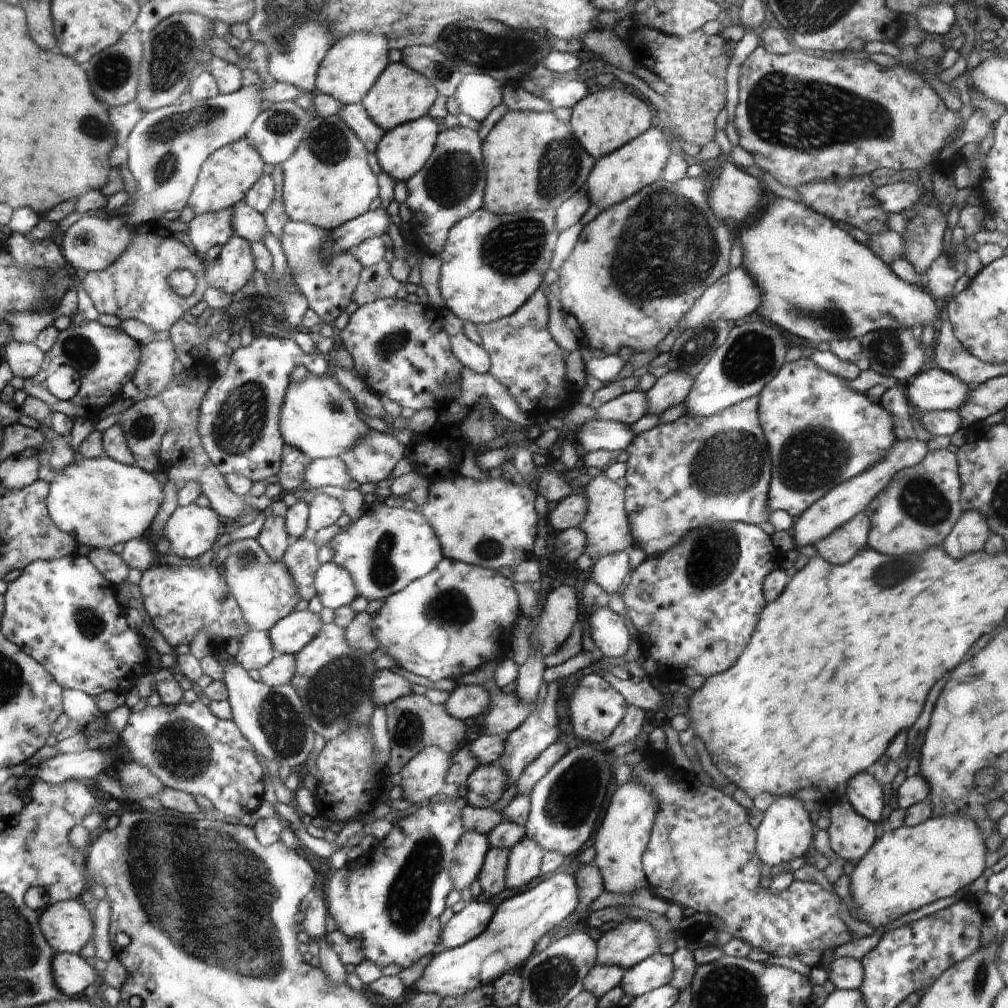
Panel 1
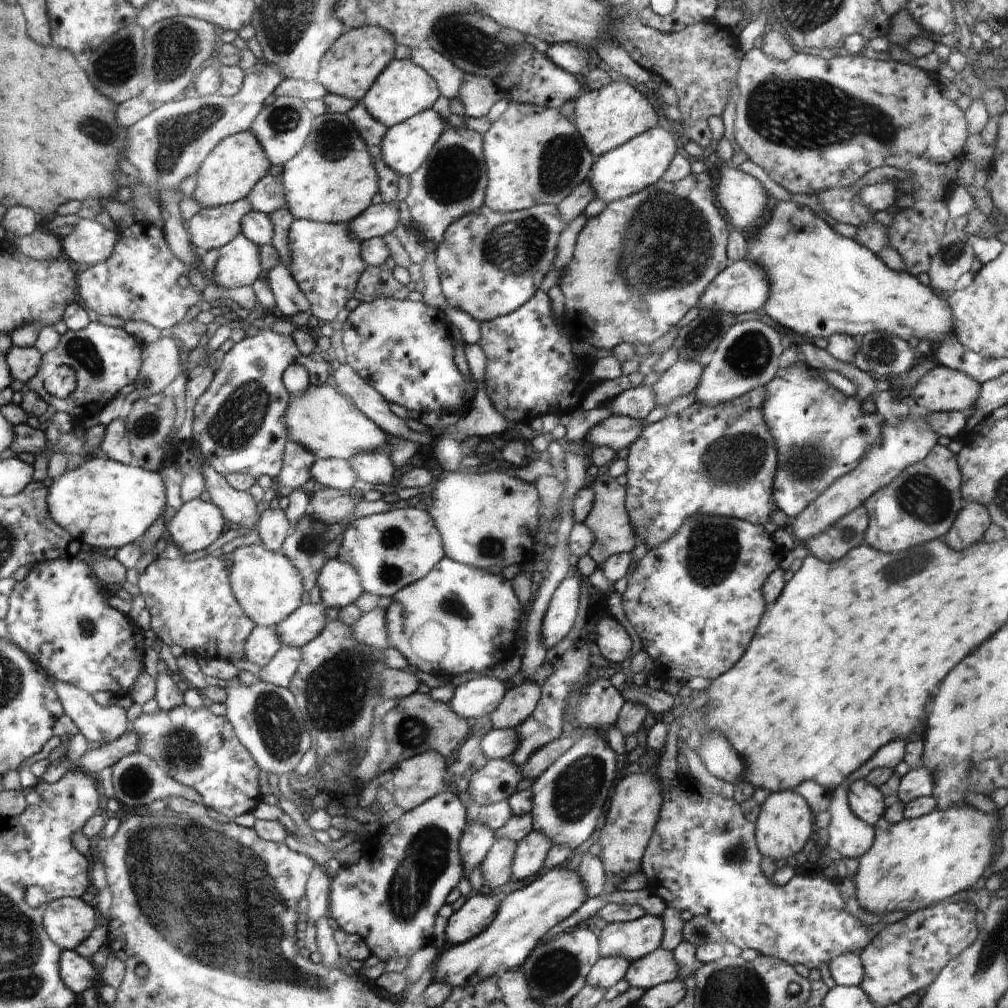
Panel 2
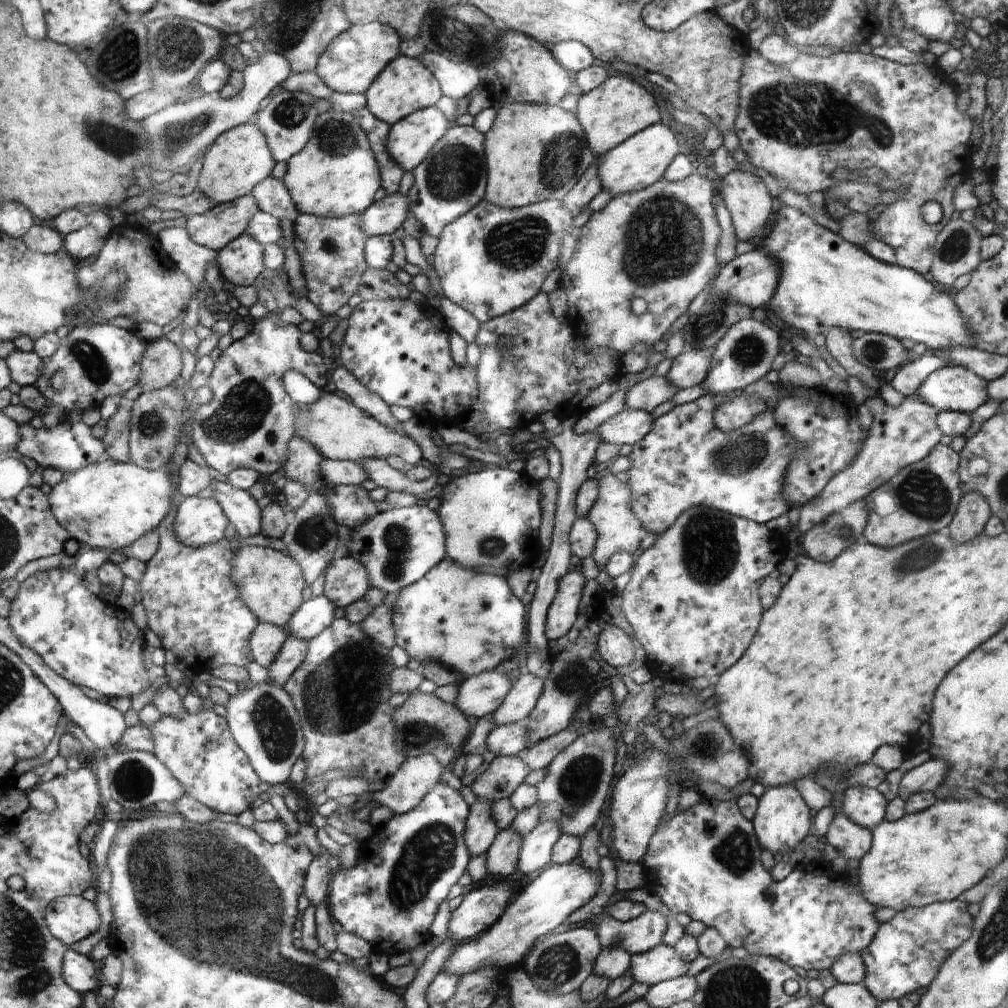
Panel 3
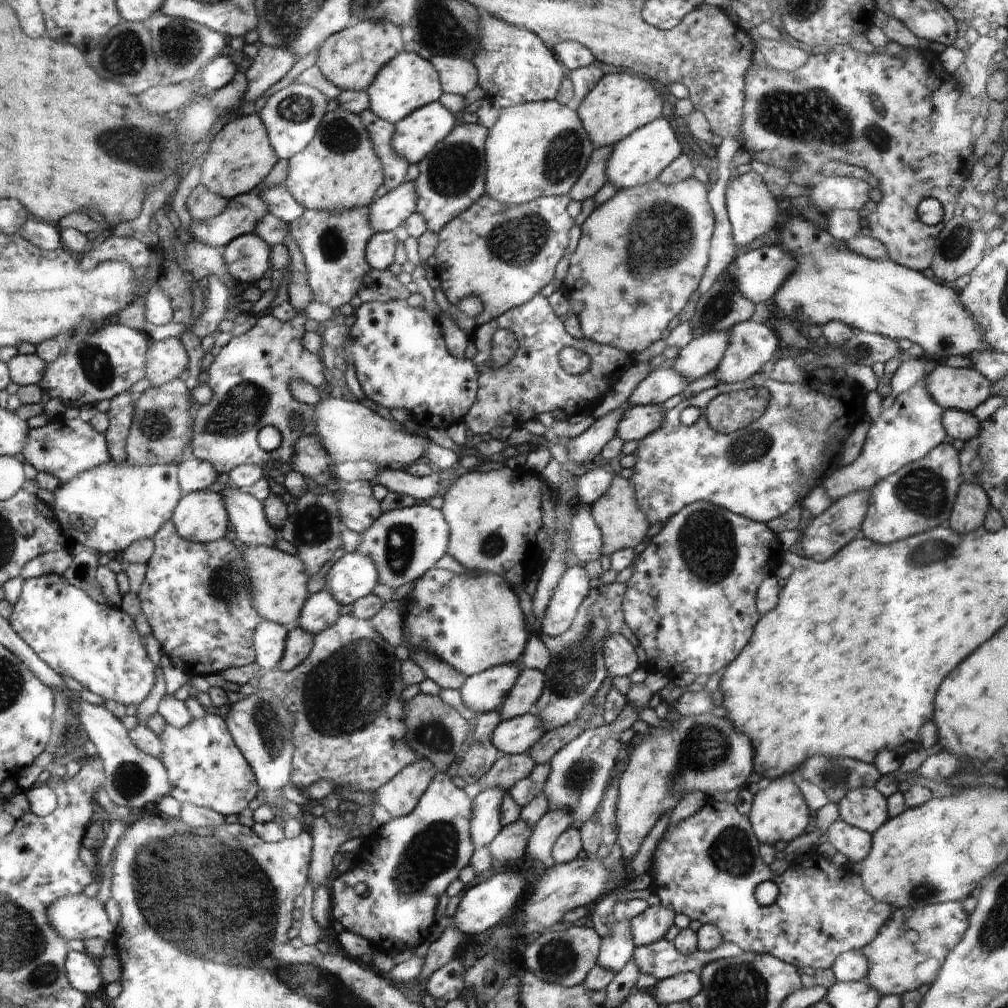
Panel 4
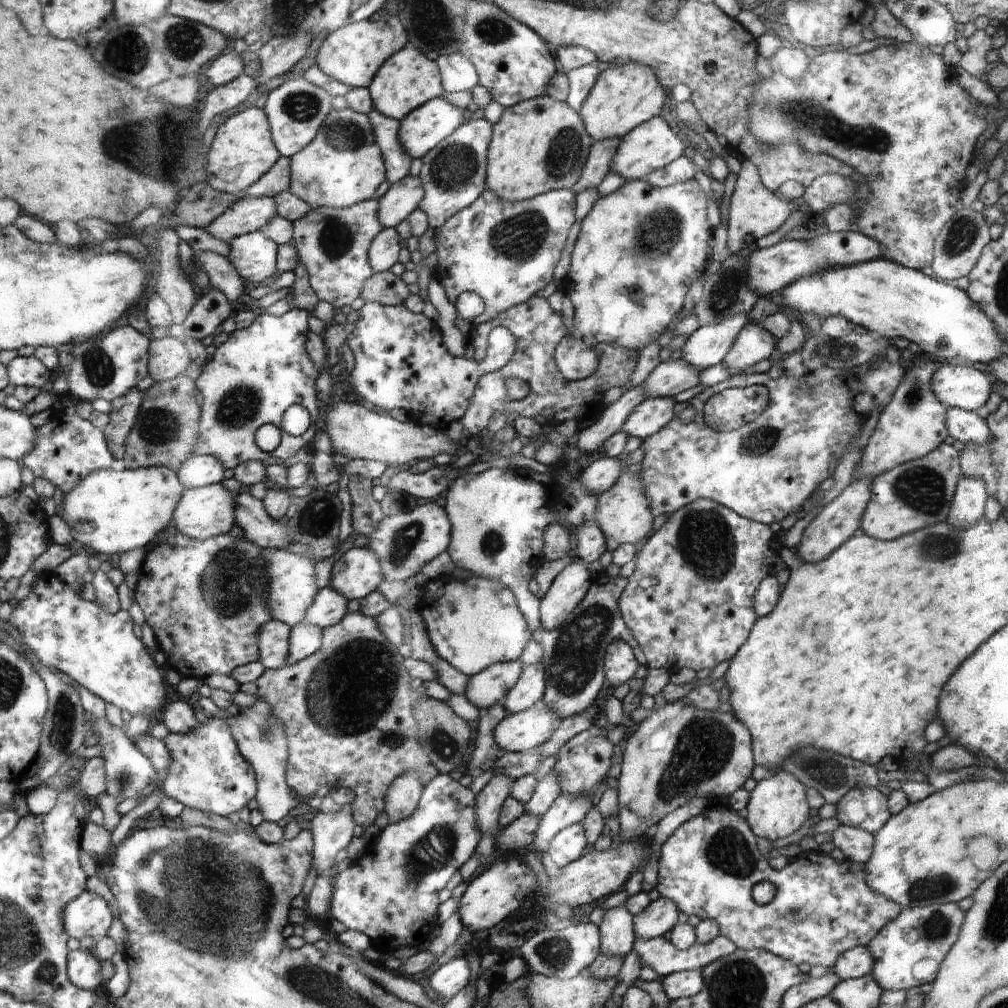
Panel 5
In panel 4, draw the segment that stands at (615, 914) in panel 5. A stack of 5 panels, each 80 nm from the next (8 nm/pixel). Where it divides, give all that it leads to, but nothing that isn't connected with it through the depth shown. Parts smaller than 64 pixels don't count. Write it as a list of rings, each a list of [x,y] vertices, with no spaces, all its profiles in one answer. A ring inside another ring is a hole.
[[[616,919],[607,935],[601,937],[597,963],[614,973],[620,972],[633,958],[634,949],[629,921]]]

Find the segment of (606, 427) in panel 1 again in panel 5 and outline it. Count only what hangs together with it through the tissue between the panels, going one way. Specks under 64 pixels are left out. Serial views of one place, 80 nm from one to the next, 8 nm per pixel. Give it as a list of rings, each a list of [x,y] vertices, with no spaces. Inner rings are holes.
[[[674,398],[644,399],[624,421],[621,430],[629,437],[636,436],[640,440],[652,437],[660,429],[664,429],[673,420],[677,412]]]

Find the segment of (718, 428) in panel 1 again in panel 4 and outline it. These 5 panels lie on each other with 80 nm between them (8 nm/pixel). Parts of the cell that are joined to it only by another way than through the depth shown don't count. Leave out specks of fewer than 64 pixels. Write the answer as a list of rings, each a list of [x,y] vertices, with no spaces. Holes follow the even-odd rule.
[[[763,373],[754,374],[745,382],[731,384],[719,382],[717,386],[674,406],[667,412],[661,428],[638,442],[638,448],[633,455],[636,464],[631,466],[632,476],[629,479],[635,487],[637,502],[641,510],[646,513],[650,525],[664,525],[674,517],[674,514],[697,501],[712,502],[715,506],[724,507],[725,510],[760,523],[768,523],[782,517],[796,504],[798,498],[802,498],[804,484],[814,482],[814,478],[826,463],[826,458],[839,456],[843,446],[842,440],[847,440],[848,428],[852,424],[856,426],[862,416],[864,396],[867,394],[868,392],[860,384],[844,383],[840,380],[821,382],[815,377],[808,378],[804,382],[777,382]],[[751,387],[766,388],[770,392],[770,404],[762,417],[746,428],[731,434],[714,432],[704,416],[704,410],[710,400],[721,393]],[[690,406],[696,406],[700,410],[700,417],[692,426],[684,426],[680,415],[684,407]]]

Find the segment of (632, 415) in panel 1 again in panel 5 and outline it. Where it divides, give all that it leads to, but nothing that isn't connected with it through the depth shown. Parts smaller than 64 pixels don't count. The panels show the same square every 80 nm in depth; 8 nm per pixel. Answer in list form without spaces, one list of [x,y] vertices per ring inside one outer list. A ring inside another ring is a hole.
[[[682,359],[660,363],[643,382],[645,398],[673,398],[699,384],[699,372]]]

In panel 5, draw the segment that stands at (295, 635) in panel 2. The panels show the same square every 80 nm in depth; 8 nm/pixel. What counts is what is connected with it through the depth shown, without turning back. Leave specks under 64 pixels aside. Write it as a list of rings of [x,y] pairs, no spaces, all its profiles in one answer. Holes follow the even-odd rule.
[[[327,585],[317,590],[312,604],[306,610],[304,621],[320,630],[335,625],[346,614],[348,602],[348,599]]]

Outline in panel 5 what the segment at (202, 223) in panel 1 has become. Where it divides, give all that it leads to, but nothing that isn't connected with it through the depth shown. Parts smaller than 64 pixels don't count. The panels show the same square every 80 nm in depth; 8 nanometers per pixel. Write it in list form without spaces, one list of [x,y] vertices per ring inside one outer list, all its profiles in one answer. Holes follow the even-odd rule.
[[[241,196],[205,230],[228,244],[237,236],[262,230],[274,215],[276,207],[272,197]]]

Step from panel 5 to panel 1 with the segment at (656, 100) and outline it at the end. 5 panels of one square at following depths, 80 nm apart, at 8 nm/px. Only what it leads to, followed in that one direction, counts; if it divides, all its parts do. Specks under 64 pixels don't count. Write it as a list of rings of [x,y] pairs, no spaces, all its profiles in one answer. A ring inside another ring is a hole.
[[[614,84],[590,93],[589,97],[573,106],[567,126],[587,153],[599,159],[616,152],[652,127],[652,110],[644,100],[636,98],[634,93]]]

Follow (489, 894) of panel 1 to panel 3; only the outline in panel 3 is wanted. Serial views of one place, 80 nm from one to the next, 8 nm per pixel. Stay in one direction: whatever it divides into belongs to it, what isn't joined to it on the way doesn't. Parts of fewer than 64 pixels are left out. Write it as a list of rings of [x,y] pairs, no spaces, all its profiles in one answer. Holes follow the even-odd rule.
[[[514,828],[499,830],[486,854],[488,872],[500,876],[500,879],[512,876],[518,870],[523,842],[524,836],[520,836]]]

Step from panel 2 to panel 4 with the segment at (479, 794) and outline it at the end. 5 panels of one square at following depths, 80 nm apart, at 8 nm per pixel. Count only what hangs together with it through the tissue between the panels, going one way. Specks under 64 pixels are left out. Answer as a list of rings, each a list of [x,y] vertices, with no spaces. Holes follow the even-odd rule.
[[[526,753],[502,754],[479,781],[484,789],[501,789],[506,794],[515,782],[529,778],[535,766],[535,762]]]

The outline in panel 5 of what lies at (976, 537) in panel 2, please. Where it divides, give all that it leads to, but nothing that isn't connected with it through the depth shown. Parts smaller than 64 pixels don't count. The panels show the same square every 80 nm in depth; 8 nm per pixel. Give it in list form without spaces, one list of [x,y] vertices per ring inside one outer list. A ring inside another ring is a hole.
[[[962,474],[952,497],[948,516],[950,524],[962,527],[962,522],[966,522],[964,524],[964,527],[966,527],[978,522],[978,520],[982,520],[985,516],[985,506],[988,497],[982,479]]]

